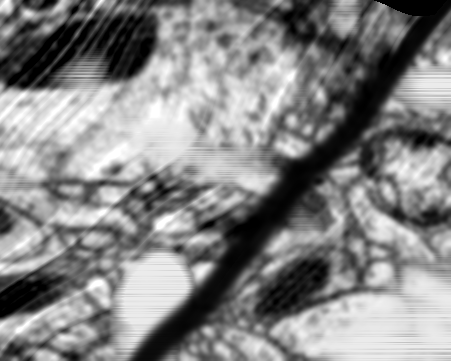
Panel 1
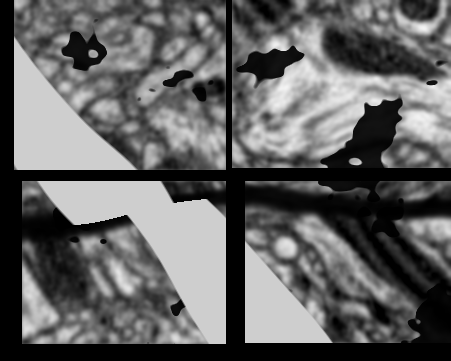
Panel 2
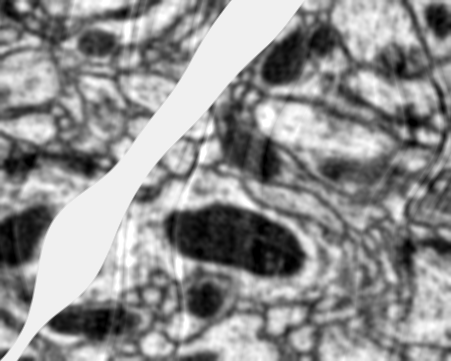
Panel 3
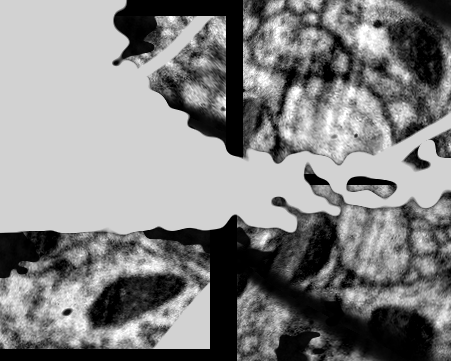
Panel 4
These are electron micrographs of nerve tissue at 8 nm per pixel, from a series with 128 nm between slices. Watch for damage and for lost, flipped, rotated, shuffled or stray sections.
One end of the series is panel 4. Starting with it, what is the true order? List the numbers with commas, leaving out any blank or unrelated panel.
4, 3, 2, 1

